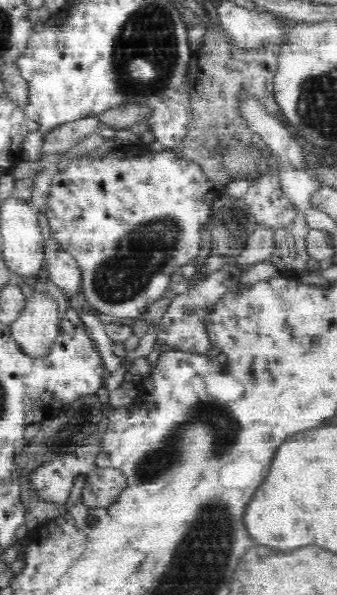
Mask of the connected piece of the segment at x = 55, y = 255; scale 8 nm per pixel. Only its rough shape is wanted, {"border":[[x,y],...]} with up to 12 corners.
{"border":[[53,236],[45,240],[50,280],[78,295],[81,270]]}

